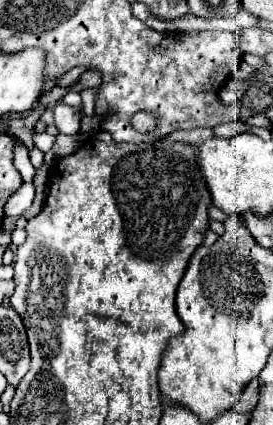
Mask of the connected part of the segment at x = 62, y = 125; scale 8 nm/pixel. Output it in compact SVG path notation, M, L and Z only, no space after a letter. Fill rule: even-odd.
M59 102L53 110L53 116L55 116L55 126L57 126L59 134L73 136L73 134L79 132L81 116L79 116L77 108L71 108L71 106L65 106L65 104Z

